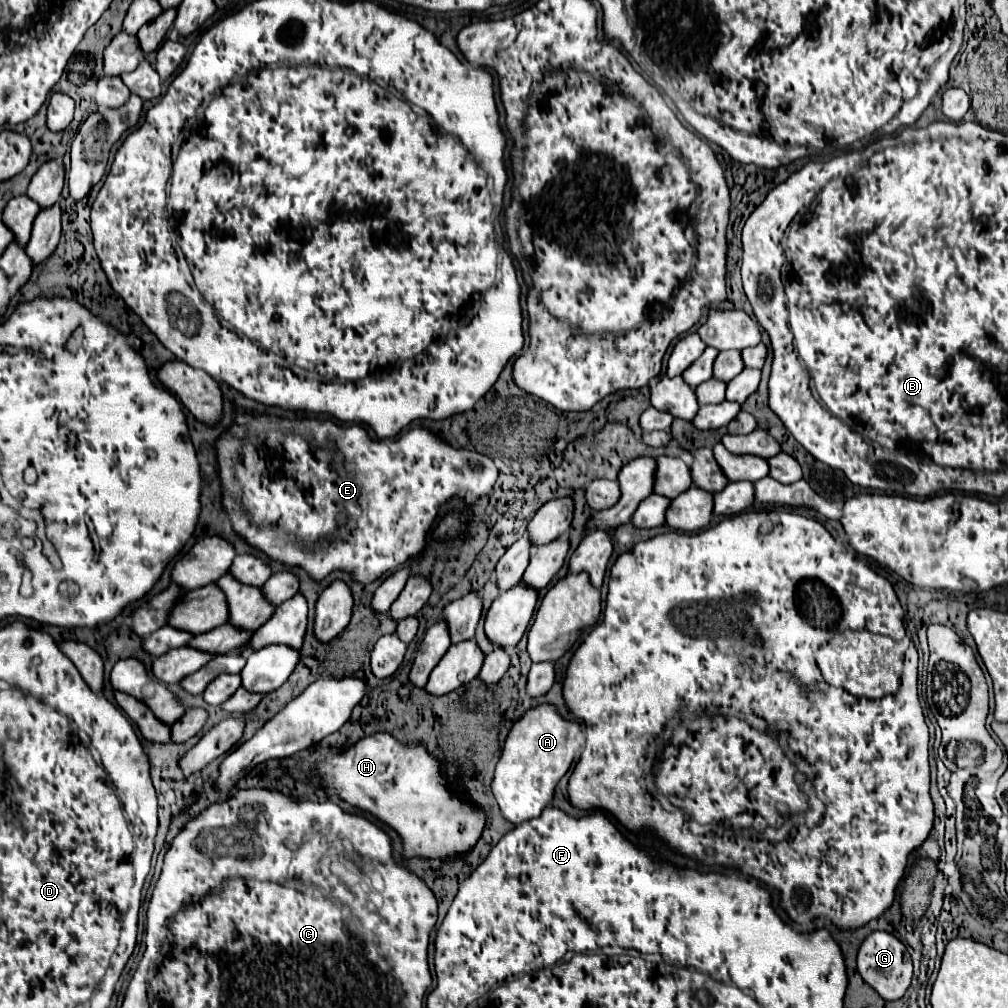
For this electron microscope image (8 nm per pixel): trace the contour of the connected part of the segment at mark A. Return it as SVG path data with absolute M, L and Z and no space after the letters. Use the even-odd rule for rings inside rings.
M538 705L518 719L504 743L502 757L492 779L492 793L506 821L520 825L542 815L554 797L556 783L566 775L574 757L582 751L584 729L580 721L562 719L552 705Z

